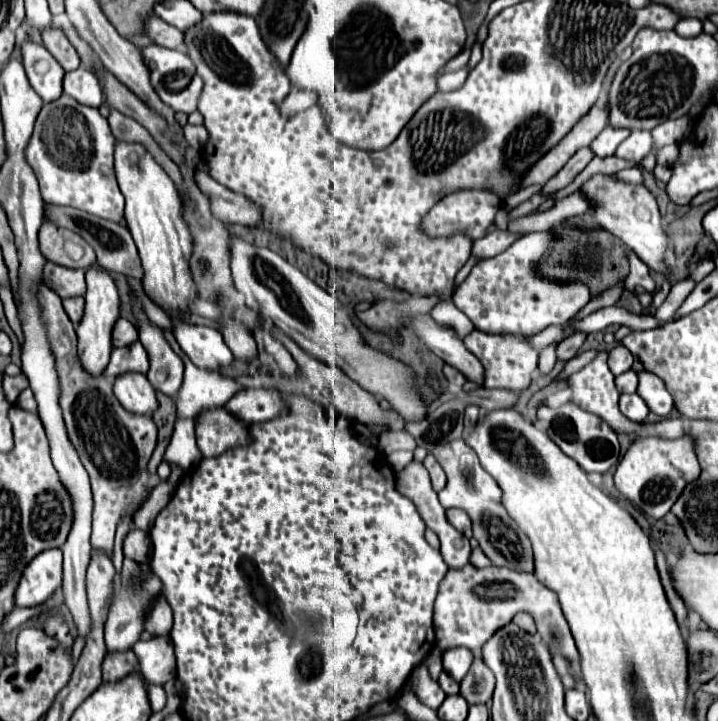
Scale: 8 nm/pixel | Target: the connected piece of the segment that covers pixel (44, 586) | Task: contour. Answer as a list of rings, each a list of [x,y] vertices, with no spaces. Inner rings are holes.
[[[45,550],[29,562],[21,582],[17,586],[17,606],[19,608],[33,608],[45,604],[59,588],[61,588],[61,550]]]

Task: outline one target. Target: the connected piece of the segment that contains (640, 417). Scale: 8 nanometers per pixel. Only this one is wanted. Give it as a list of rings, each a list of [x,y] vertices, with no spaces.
[[[621,394],[621,402],[619,402],[619,410],[635,422],[643,422],[649,414],[647,404],[639,398],[639,394]]]

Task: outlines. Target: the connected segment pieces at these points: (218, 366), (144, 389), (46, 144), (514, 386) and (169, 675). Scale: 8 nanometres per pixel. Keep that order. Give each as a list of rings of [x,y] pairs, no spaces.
[[[175,324],[175,338],[181,350],[191,358],[191,362],[209,372],[221,372],[235,362],[233,352],[225,344],[219,330],[209,326],[193,324]]]
[[[121,374],[121,378],[115,380],[113,388],[121,406],[131,414],[153,416],[159,408],[157,392],[143,374]]]
[[[67,94],[55,102],[43,104],[35,122],[33,138],[25,150],[27,162],[33,166],[33,172],[37,172],[43,200],[121,222],[123,194],[113,172],[113,144],[115,138],[109,124],[97,108],[81,106]]]
[[[473,330],[469,336],[465,336],[465,346],[481,360],[485,368],[485,388],[503,388],[521,394],[529,388],[531,376],[537,370],[537,350],[531,346],[525,346],[525,342],[517,342],[517,336],[511,334],[485,334],[481,330]]]
[[[155,636],[149,642],[137,642],[133,652],[139,658],[141,674],[153,684],[165,684],[175,678],[173,644],[165,636]]]

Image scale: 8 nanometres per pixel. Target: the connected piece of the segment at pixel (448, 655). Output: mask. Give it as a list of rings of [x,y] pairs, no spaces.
[[[453,648],[453,650],[445,650],[443,652],[443,668],[445,672],[455,678],[457,682],[461,682],[461,678],[465,678],[465,674],[469,672],[473,664],[473,654],[471,650],[465,648]]]

